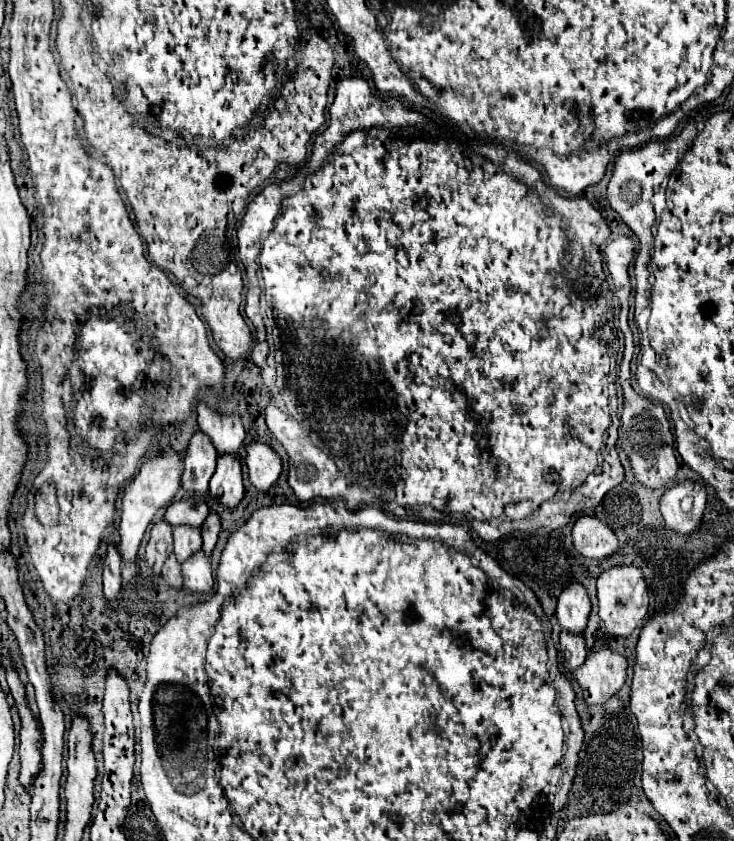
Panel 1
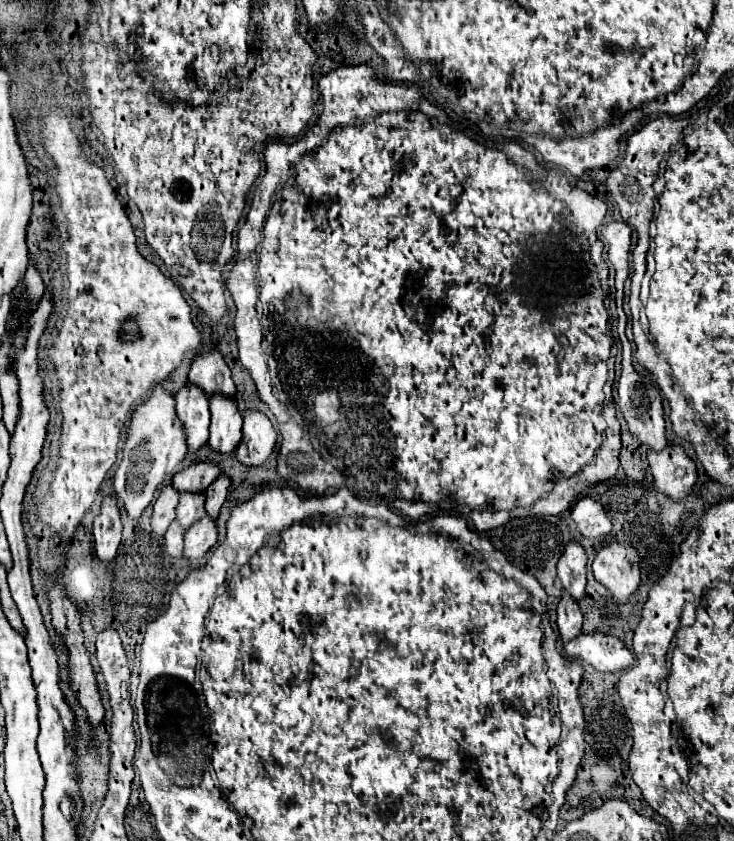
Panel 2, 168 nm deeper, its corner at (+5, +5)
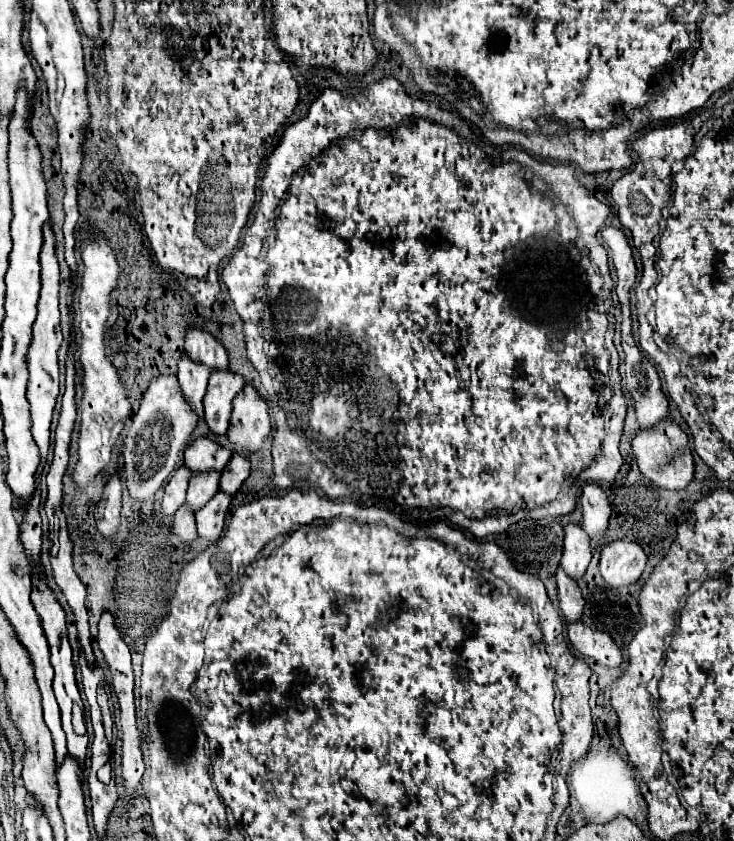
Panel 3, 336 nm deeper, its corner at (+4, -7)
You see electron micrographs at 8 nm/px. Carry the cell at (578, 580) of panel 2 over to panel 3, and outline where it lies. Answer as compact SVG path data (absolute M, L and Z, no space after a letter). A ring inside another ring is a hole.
M567 525L565 527L565 549L561 557L561 567L571 579L581 579L591 563L591 549L589 549L589 537L583 533L579 525Z

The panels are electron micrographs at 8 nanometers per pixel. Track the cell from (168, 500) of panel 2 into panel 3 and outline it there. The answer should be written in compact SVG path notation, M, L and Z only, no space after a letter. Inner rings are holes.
M177 469L173 473L173 477L169 479L167 487L165 487L165 497L161 503L161 513L167 517L173 517L175 511L185 503L185 493L187 493L187 485L189 485L191 473L187 473L187 469Z

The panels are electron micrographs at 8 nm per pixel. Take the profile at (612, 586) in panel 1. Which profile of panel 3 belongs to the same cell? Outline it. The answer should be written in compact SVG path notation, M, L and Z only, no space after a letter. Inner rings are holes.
M613 541L601 551L599 573L607 583L613 583L611 589L623 589L639 581L645 561L645 551L637 543Z

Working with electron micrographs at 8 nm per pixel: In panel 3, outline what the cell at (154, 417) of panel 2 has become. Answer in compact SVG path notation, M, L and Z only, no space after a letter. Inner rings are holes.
M161 375L151 381L151 387L141 399L141 407L133 417L131 429L125 439L125 485L133 499L149 499L153 497L163 481L179 467L183 451L189 447L191 433L197 427L199 417L187 409L183 395L179 393L177 377Z

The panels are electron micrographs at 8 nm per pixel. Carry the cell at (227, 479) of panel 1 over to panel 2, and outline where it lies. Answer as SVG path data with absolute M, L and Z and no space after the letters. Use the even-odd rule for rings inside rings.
M210 397L210 447L218 453L234 453L240 443L242 415L238 411L236 399L226 401L226 397Z

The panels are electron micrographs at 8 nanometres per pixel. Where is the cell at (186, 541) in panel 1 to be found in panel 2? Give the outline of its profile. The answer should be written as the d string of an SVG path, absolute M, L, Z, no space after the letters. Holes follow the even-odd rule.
M180 493L180 503L176 507L176 513L184 529L188 529L194 521L202 517L202 513L206 513L204 503L206 503L206 493Z

